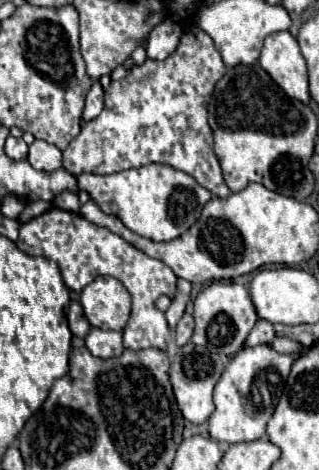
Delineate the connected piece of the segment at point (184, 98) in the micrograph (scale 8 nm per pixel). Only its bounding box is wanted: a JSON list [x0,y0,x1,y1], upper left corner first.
[63,17,231,197]

